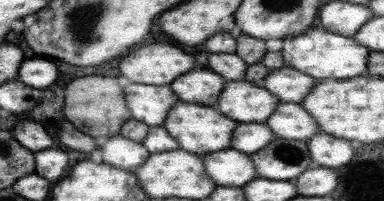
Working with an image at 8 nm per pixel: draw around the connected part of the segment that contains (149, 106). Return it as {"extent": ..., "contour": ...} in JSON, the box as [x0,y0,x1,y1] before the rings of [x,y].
{"extent":[124,84,179,127],"contour":[[[128,84],[124,86],[124,98],[132,112],[132,119],[143,122],[149,127],[164,124],[168,110],[179,98],[168,86],[146,86],[146,84]]]}

